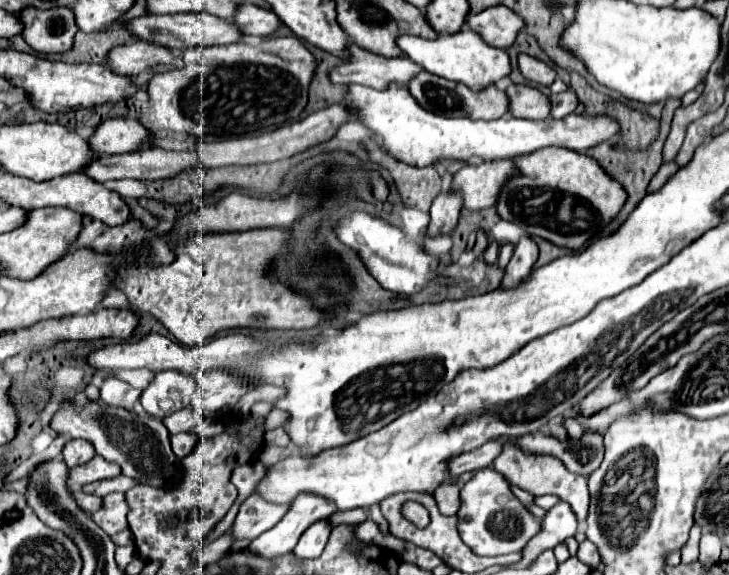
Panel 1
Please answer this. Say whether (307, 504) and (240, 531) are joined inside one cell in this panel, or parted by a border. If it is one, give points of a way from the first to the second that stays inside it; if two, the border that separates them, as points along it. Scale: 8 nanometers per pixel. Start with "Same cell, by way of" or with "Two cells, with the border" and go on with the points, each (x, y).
Two cells, with the border (251, 541), (260, 537), (269, 528), (273, 528), (289, 511), (290, 505)

